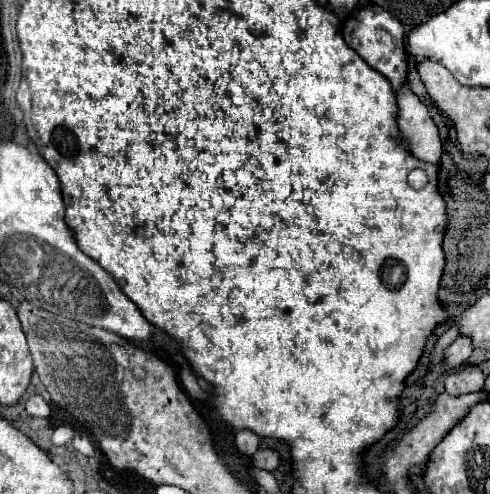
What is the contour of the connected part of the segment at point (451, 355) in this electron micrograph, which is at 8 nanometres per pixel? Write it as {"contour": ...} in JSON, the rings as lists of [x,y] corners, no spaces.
{"contour":[[[459,336],[449,348],[447,348],[447,352],[445,352],[445,364],[449,366],[449,368],[459,368],[469,356],[471,356],[471,352],[473,352],[473,348],[471,348],[471,340],[469,338],[465,338],[465,336]]]}

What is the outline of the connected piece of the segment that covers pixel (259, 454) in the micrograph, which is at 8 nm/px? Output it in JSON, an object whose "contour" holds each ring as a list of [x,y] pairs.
{"contour":[[[265,448],[265,450],[257,450],[257,452],[255,452],[253,462],[255,462],[255,466],[259,466],[259,468],[263,468],[263,470],[273,472],[273,470],[279,468],[279,464],[281,464],[281,456],[279,456],[277,450]]]}

